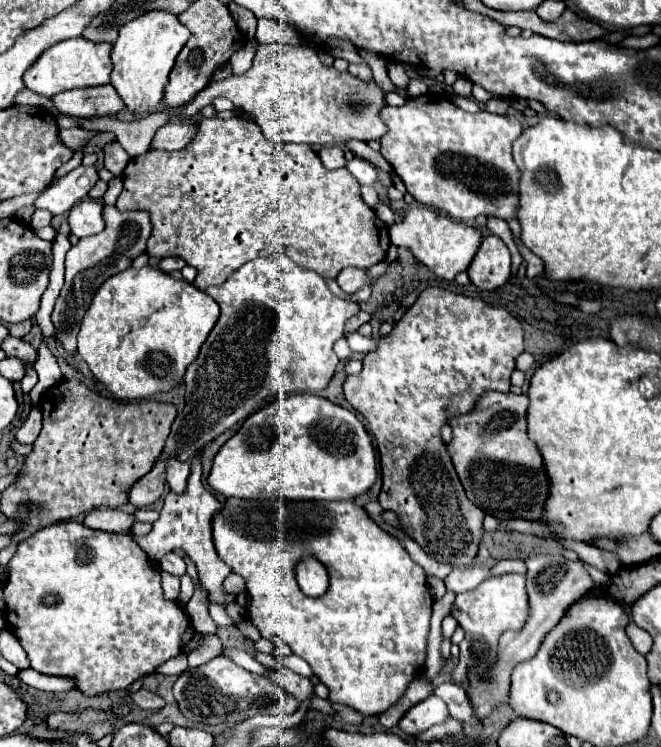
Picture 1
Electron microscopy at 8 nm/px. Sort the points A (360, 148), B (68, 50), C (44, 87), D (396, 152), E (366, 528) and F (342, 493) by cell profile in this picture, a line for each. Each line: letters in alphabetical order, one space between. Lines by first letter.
A
B C
D
E
F

